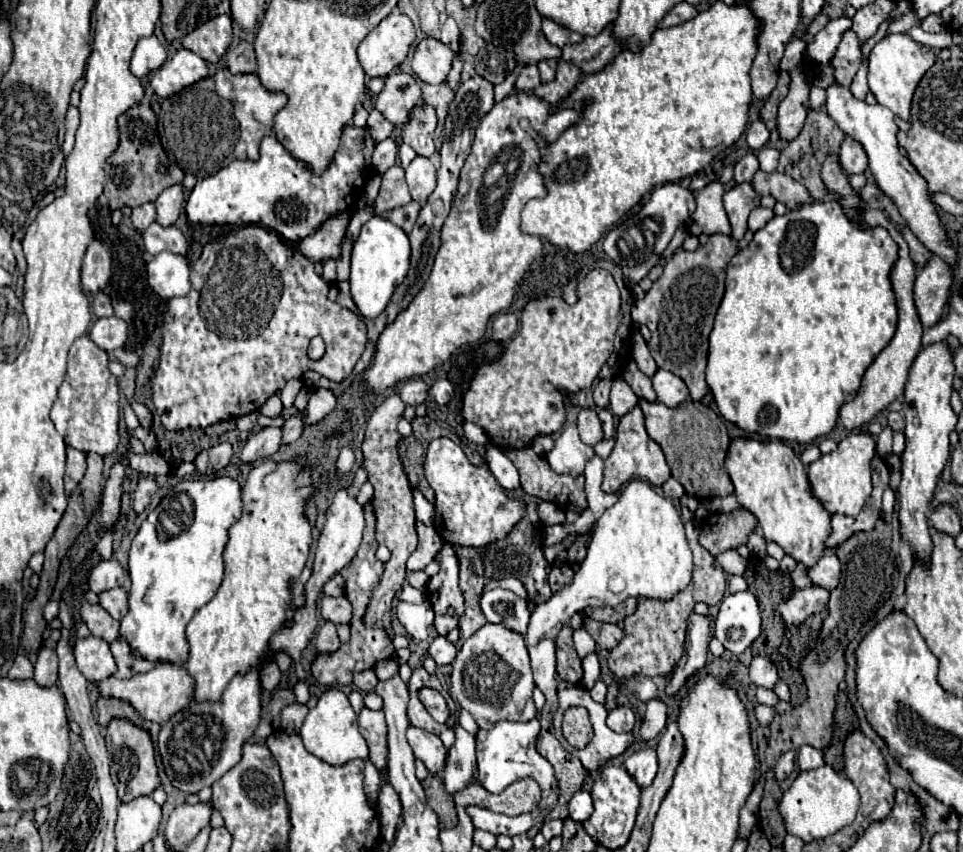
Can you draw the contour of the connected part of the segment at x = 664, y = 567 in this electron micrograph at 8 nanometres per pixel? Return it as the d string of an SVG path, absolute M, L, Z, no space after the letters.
M632 479L620 493L618 501L604 511L592 533L588 555L576 569L572 583L552 593L548 601L532 611L526 645L540 639L556 639L562 625L586 607L616 607L628 597L670 599L692 579L692 551L684 535L680 511L660 495L648 481Z

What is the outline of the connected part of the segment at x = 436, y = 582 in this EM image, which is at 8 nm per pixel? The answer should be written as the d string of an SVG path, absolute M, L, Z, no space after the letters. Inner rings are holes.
M442 543L442 563L436 577L430 579L426 587L426 597L436 611L436 631L446 635L458 627L458 619L464 613L464 597L458 587L458 557L450 543Z

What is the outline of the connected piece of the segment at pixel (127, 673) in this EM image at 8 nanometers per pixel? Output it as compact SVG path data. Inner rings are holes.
M118 639L110 645L112 655L116 659L118 671L114 673L114 677L118 679L130 679L136 673L146 673L150 669L154 669L156 665L160 665L160 661L146 661L144 657L138 657L134 653L134 649L130 649L130 645L126 645L126 641Z

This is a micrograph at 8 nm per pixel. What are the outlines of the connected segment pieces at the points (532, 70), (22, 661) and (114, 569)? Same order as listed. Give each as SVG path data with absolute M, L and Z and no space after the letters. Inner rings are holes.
M526 65L518 79L516 79L516 89L518 91L534 91L536 87L540 85L540 73L538 73L538 67L536 65Z
M18 655L14 659L14 665L12 669L8 671L8 677L10 679L30 679L34 675L34 665L30 661L28 655Z
M108 559L108 561L102 561L100 565L96 565L88 579L90 589L98 595L102 591L120 587L122 583L124 583L124 569L120 567L120 563L116 559Z

